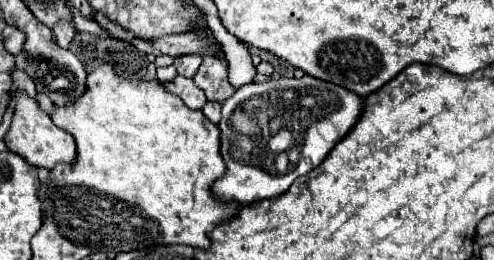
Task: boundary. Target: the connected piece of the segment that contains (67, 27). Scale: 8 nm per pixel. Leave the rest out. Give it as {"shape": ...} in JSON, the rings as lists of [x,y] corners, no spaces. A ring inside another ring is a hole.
{"shape":[[[59,19],[55,25],[53,25],[53,35],[55,35],[55,43],[61,45],[61,47],[69,47],[73,35],[75,35],[75,27],[65,21],[65,19]]]}

